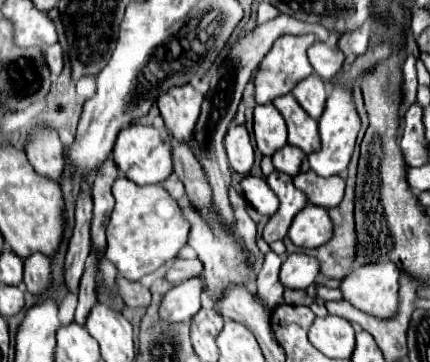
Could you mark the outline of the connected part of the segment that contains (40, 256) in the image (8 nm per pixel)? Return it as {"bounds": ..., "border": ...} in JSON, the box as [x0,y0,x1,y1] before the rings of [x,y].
{"bounds":[24,253,50,293],"border":[[[32,253],[24,259],[24,283],[30,293],[42,293],[50,283],[50,259],[44,253]]]}

